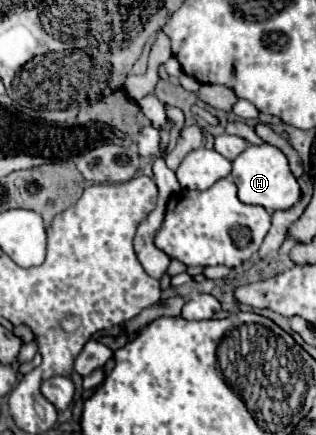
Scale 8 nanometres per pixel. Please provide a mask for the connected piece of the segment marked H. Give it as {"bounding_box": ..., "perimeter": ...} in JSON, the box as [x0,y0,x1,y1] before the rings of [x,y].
{"bounding_box":[230,143,300,211],"perimeter":[[[270,143],[248,145],[232,161],[230,179],[238,185],[240,201],[248,203],[248,205],[262,205],[266,209],[278,211],[278,209],[292,207],[300,199],[300,187],[298,187],[298,181],[288,167],[288,159],[284,157],[284,153],[278,147],[274,147]]]}

